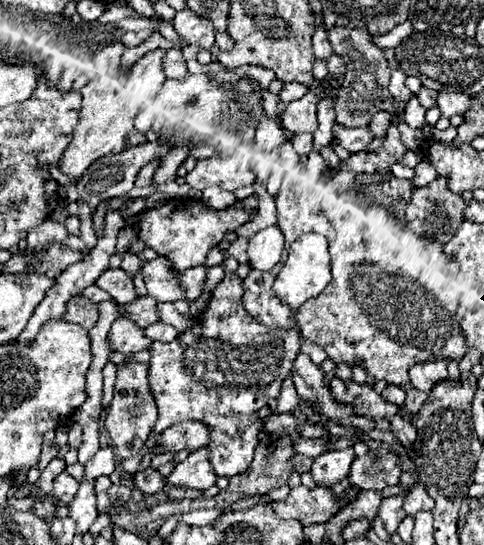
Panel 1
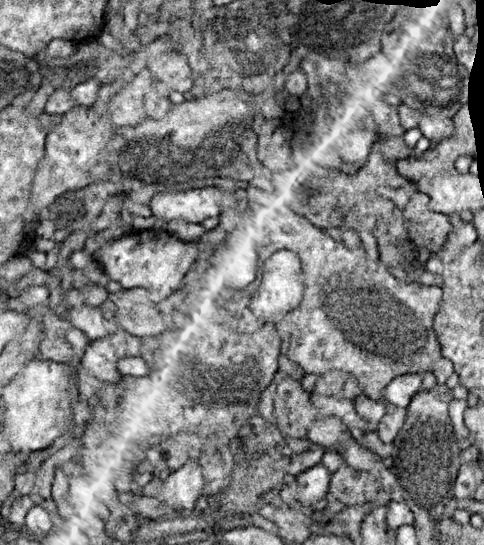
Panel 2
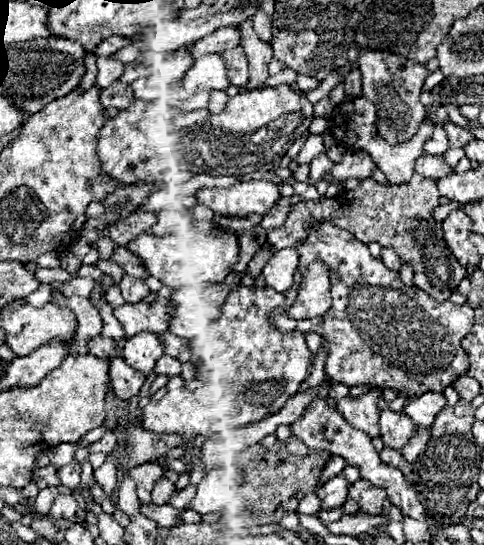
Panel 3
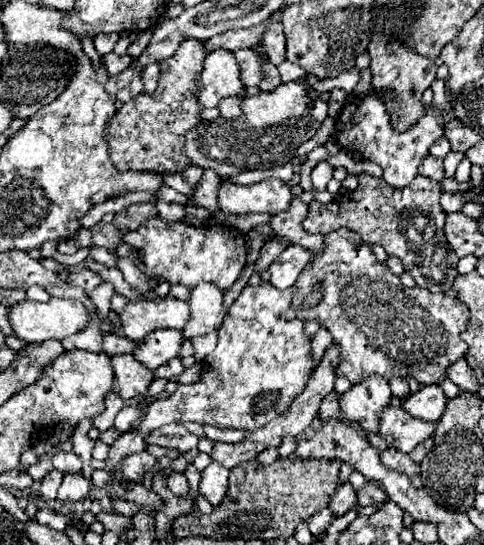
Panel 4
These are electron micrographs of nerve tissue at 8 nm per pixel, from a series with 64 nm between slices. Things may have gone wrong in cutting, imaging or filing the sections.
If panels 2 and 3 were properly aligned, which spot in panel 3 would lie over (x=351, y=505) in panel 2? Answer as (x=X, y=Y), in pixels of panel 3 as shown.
(x=369, y=519)

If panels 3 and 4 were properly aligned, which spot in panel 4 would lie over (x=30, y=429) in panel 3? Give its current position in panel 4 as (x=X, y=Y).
(x=35, y=417)

